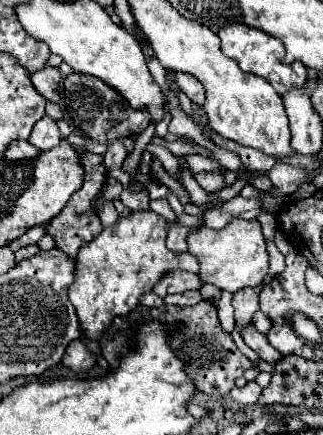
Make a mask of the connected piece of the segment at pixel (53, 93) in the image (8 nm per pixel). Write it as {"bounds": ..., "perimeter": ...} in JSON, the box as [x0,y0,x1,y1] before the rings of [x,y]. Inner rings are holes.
{"bounds":[32,65,62,103],"perimeter":[[[46,65],[44,69],[32,73],[32,83],[36,87],[36,91],[46,97],[48,101],[54,101],[58,103],[60,101],[60,81],[62,81],[62,73],[50,65]]]}

